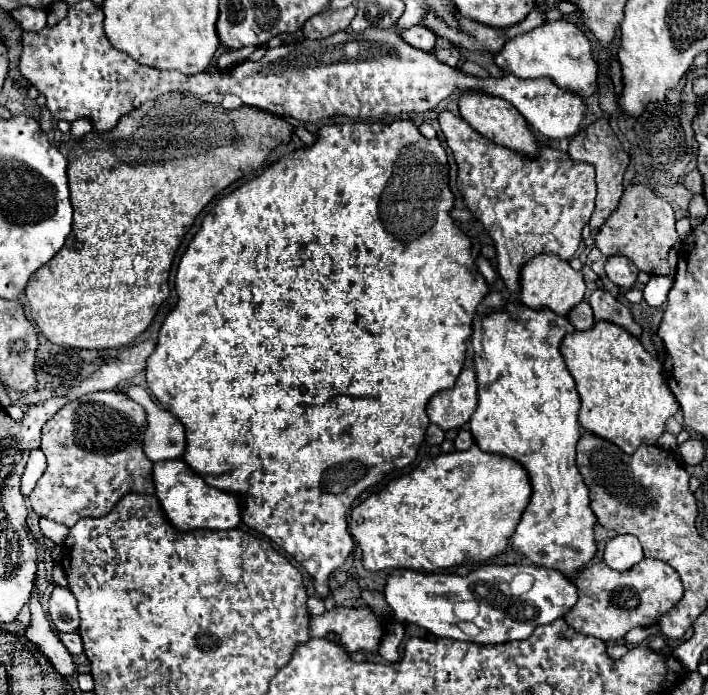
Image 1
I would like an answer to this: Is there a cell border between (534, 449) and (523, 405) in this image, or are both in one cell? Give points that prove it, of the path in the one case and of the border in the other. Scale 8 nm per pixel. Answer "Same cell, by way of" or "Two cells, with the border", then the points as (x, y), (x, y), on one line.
Same cell, by way of (533, 434)

